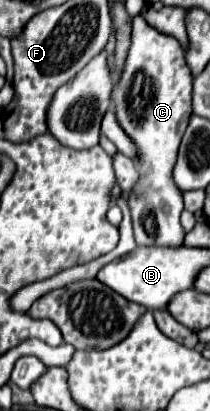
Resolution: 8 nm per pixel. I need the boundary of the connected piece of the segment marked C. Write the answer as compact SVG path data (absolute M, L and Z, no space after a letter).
M133 16L133 40L121 80L113 88L113 102L119 124L135 140L139 148L139 184L129 196L133 230L137 246L177 248L185 242L185 230L179 222L183 210L183 194L175 186L171 170L177 160L181 136L191 120L191 88L193 76L187 68L185 52L177 38L149 26L143 16Z

